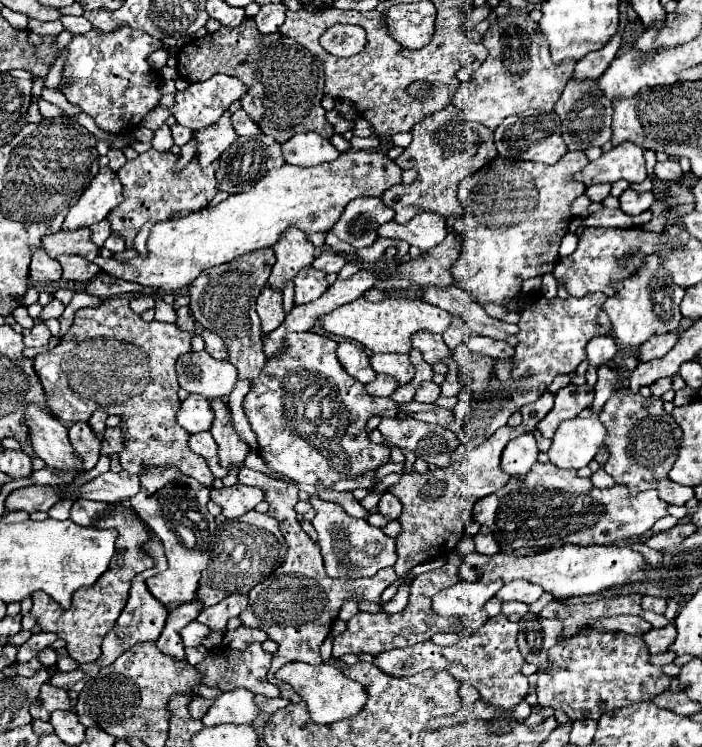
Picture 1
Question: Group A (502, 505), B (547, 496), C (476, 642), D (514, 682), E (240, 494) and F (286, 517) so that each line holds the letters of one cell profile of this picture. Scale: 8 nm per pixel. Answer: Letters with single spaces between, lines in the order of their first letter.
A B
C D
E
F

